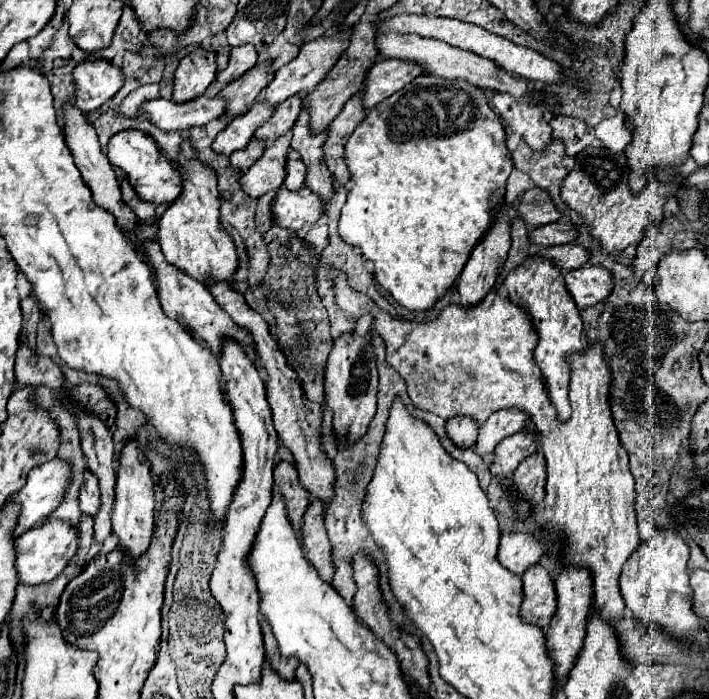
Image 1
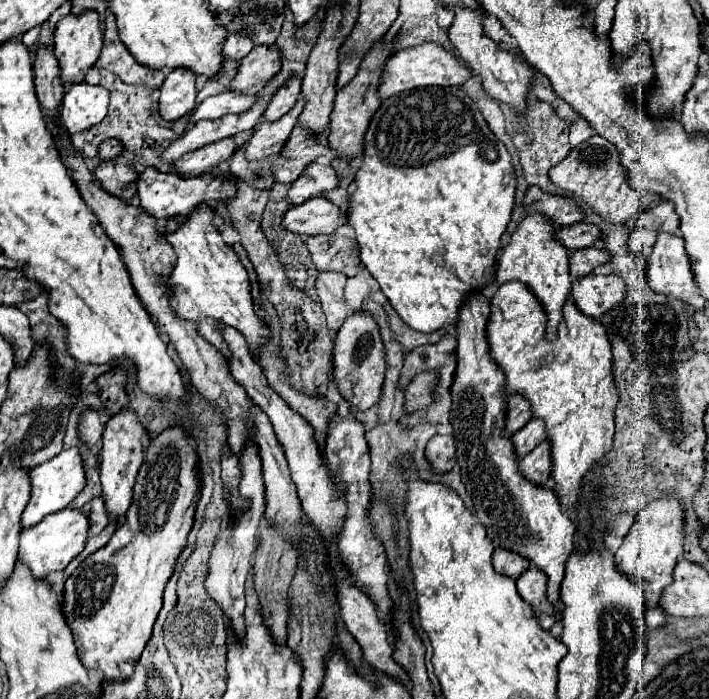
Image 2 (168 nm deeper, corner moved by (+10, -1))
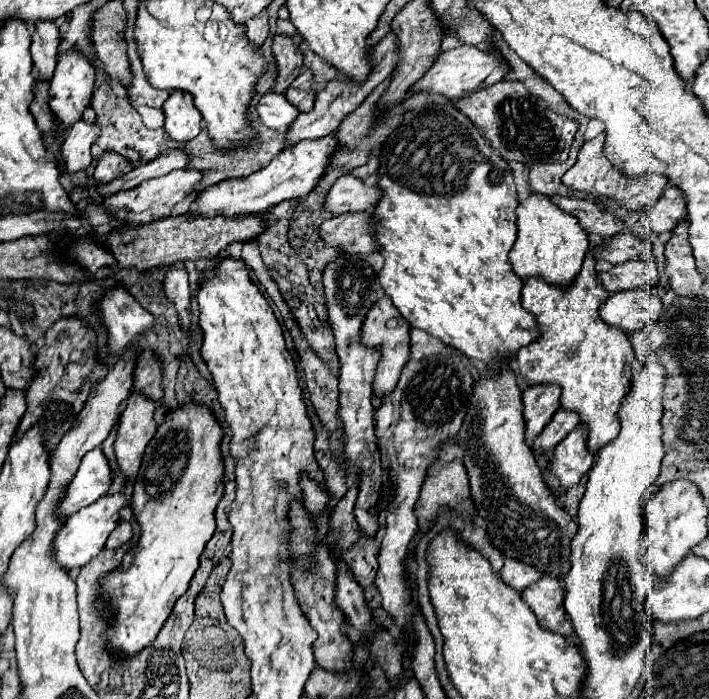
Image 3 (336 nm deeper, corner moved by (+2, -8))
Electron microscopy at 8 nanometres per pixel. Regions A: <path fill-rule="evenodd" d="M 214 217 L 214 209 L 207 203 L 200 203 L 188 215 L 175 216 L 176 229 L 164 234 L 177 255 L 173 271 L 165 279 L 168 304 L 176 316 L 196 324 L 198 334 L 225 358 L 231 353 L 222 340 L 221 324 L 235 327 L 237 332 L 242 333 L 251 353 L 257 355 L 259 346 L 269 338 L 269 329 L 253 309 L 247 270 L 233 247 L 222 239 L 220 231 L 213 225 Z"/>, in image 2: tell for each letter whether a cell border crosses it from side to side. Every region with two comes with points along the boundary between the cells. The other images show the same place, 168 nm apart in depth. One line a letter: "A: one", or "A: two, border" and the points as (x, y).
A: one

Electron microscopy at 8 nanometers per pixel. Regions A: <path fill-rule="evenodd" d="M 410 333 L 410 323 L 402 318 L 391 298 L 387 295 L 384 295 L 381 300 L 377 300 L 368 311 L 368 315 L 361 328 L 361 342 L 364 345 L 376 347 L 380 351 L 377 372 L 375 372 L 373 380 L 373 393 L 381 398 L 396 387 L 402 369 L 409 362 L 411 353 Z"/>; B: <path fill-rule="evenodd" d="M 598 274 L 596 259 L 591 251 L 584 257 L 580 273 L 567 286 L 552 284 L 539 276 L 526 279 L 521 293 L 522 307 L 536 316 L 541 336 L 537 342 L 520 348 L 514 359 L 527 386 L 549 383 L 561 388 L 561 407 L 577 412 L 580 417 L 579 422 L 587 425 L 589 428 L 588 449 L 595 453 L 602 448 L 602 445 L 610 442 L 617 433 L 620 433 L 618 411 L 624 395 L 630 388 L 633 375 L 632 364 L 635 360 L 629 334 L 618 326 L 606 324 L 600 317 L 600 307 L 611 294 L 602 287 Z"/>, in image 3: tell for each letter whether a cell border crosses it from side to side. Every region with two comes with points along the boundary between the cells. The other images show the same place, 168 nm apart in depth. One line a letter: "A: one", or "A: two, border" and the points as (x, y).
A: one
B: one

